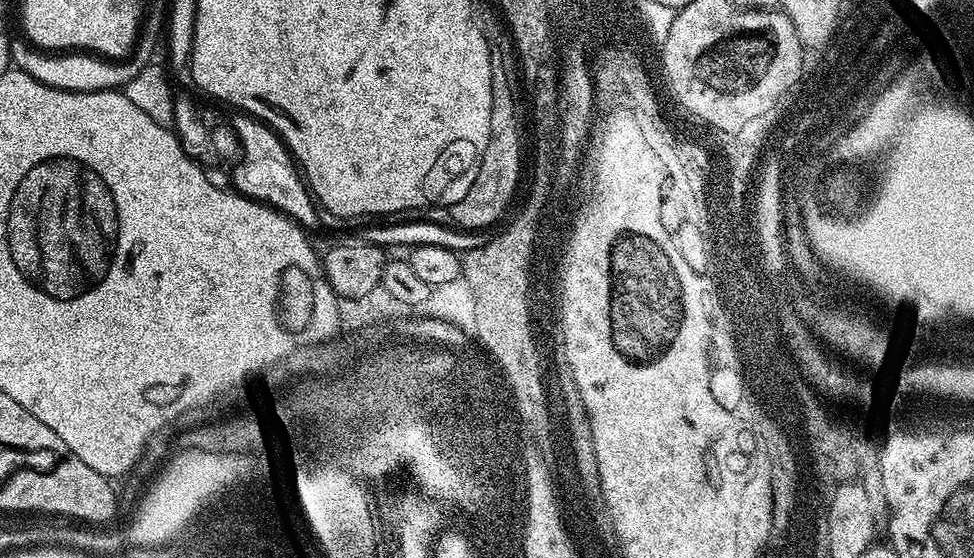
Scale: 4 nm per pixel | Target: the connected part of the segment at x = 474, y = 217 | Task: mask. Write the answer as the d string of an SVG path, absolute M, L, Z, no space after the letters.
M497 61L492 65L492 105L490 106L490 138L486 142L486 150L480 159L480 167L476 169L474 182L466 190L466 198L453 201L456 208L452 207L452 218L449 225L455 226L460 230L484 230L489 226L495 225L501 217L509 211L508 203L511 202L512 196L517 195L517 190L513 185L516 180L517 166L517 143L515 121L512 116L512 102L509 100L508 84L504 84L504 73L501 71L501 62Z

